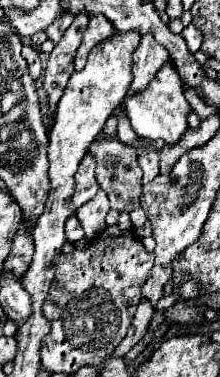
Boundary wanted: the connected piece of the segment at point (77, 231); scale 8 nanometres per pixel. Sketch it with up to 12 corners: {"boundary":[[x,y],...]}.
{"boundary":[[75,215],[67,219],[65,233],[71,243],[83,239]]}

